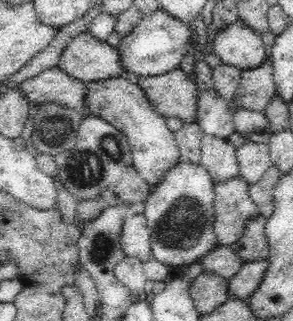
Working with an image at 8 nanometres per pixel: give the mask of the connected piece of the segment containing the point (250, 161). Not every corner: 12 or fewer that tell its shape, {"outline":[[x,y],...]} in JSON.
{"outline":[[268,144],[237,147],[240,176],[256,183],[273,165]]}

